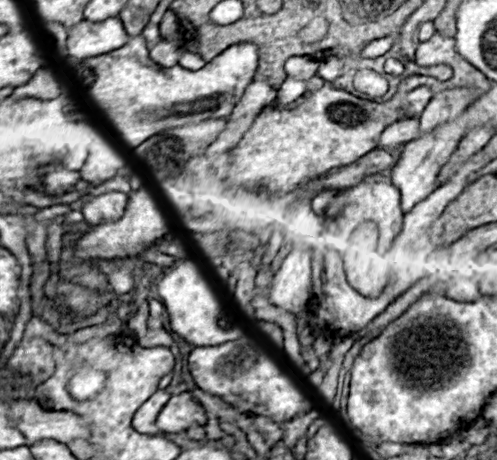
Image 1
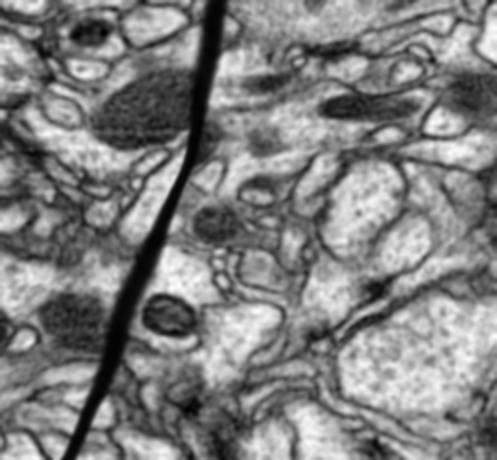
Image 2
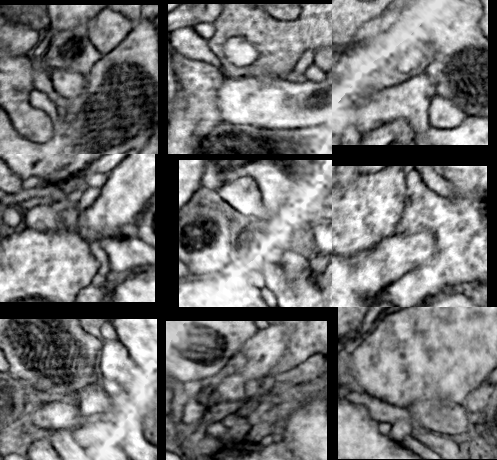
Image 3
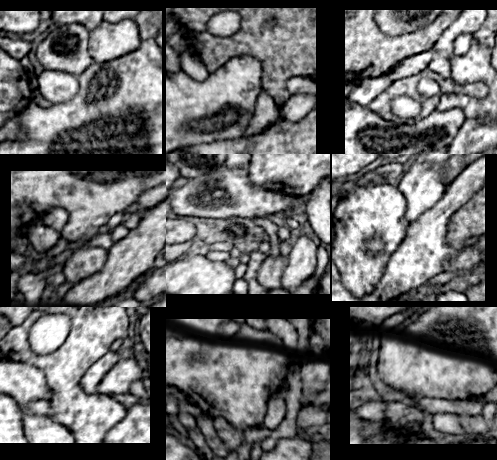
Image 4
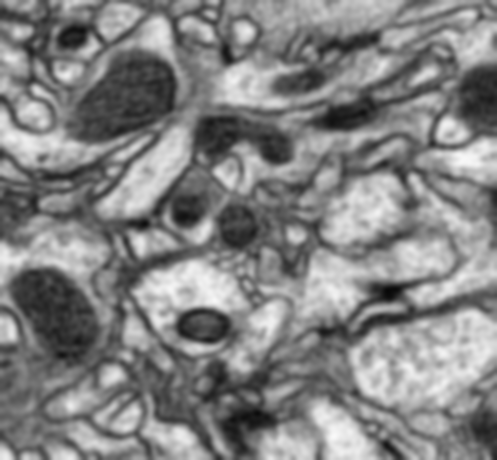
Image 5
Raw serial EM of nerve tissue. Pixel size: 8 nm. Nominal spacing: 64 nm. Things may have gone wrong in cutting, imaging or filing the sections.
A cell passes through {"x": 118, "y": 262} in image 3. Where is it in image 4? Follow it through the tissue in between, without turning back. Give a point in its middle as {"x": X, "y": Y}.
{"x": 163, "y": 279}

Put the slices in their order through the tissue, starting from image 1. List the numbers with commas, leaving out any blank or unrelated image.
1, 4, 2, 5, 3

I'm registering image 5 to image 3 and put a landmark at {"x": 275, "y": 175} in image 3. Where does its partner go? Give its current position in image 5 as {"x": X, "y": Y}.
{"x": 253, "y": 156}

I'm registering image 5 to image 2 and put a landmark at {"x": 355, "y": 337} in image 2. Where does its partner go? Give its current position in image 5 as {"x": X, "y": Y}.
{"x": 369, "y": 334}

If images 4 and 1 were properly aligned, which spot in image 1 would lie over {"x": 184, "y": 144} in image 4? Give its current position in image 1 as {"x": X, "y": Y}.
{"x": 169, "y": 128}

